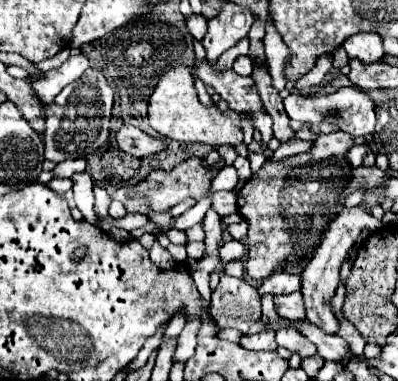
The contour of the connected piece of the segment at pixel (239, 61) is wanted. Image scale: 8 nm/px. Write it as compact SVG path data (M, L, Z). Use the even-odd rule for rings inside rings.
M245 55L245 57L237 57L235 63L233 63L233 71L237 75L251 75L253 73L253 63L251 59Z

